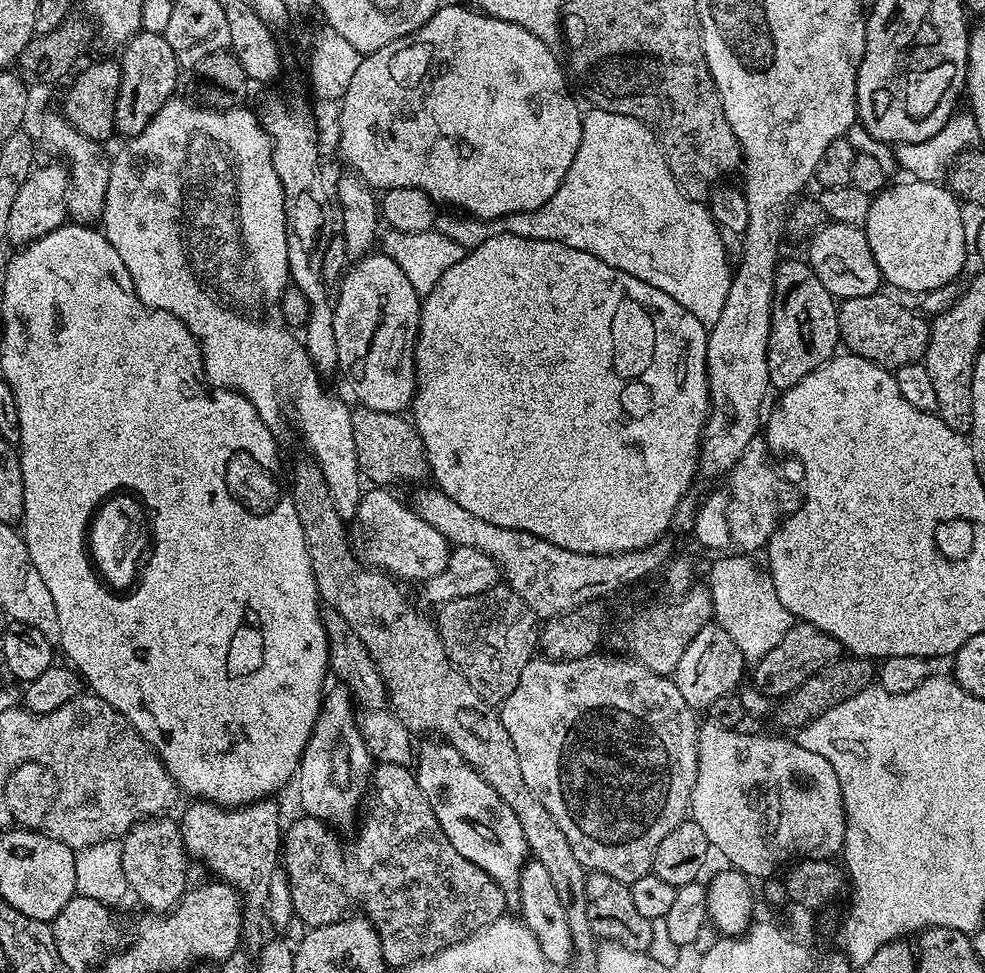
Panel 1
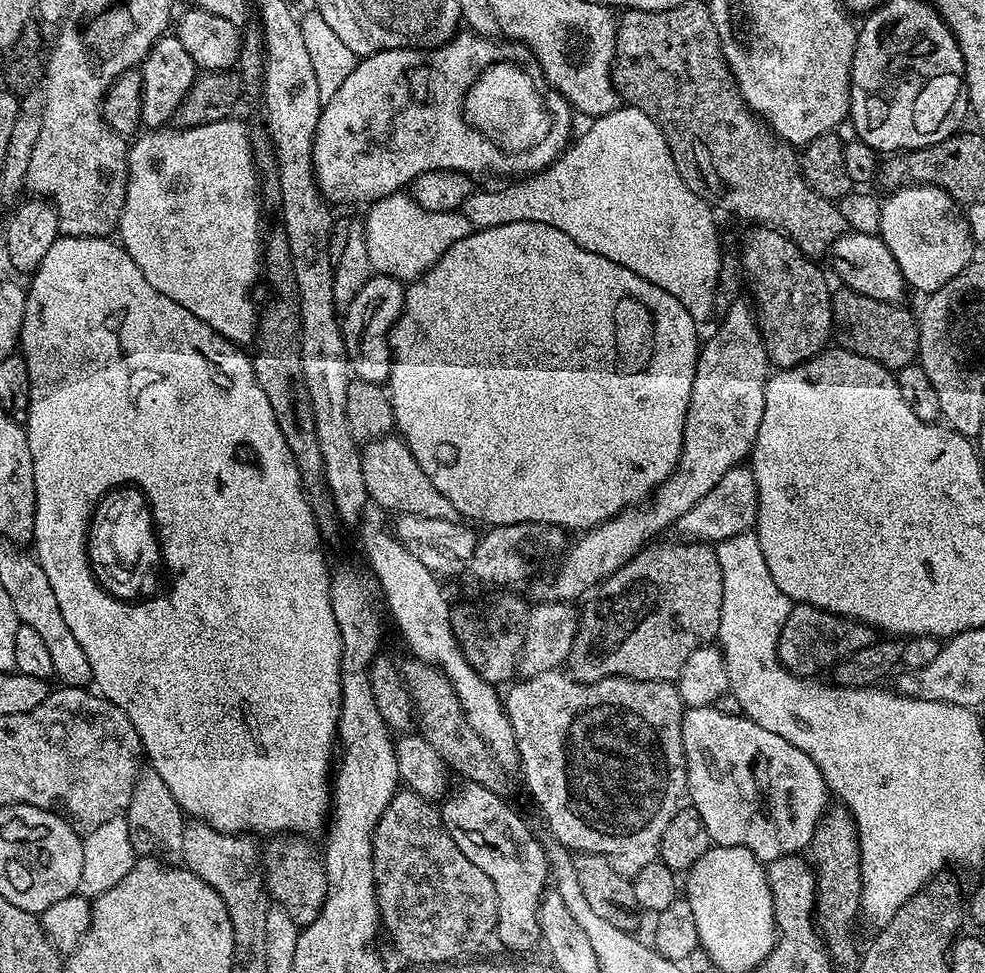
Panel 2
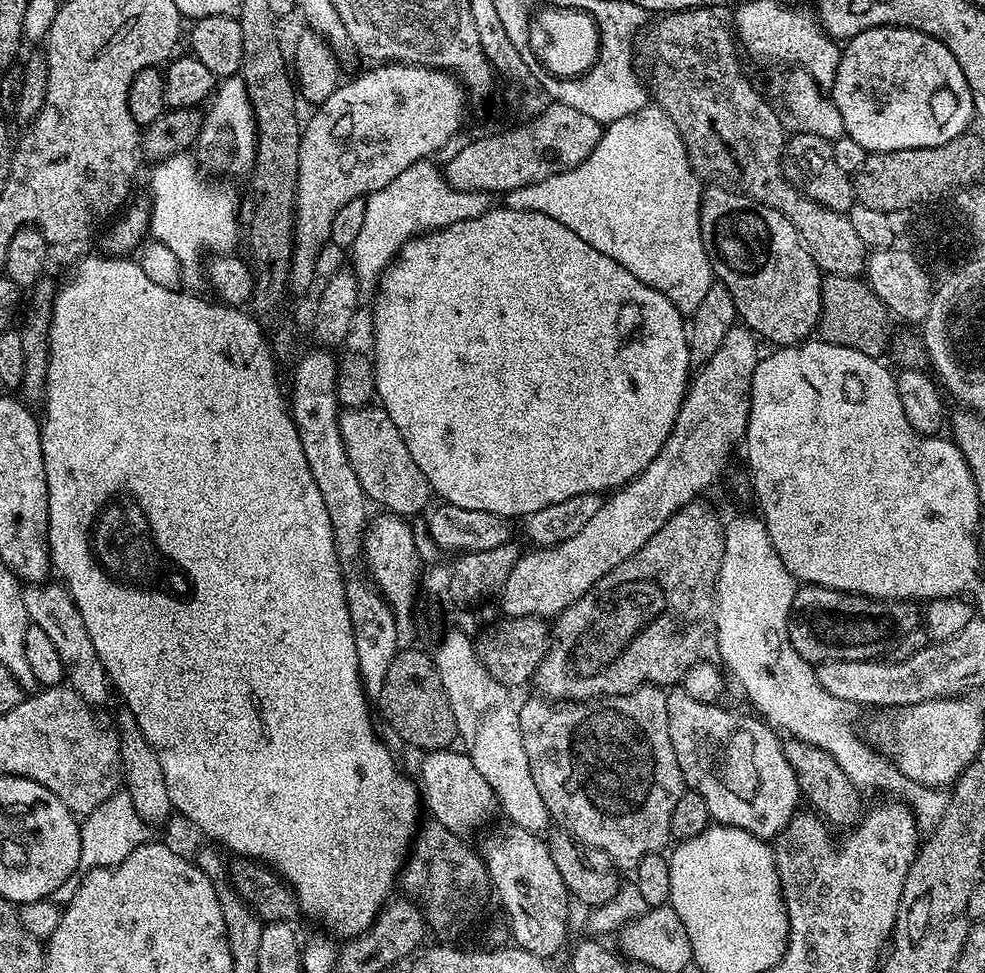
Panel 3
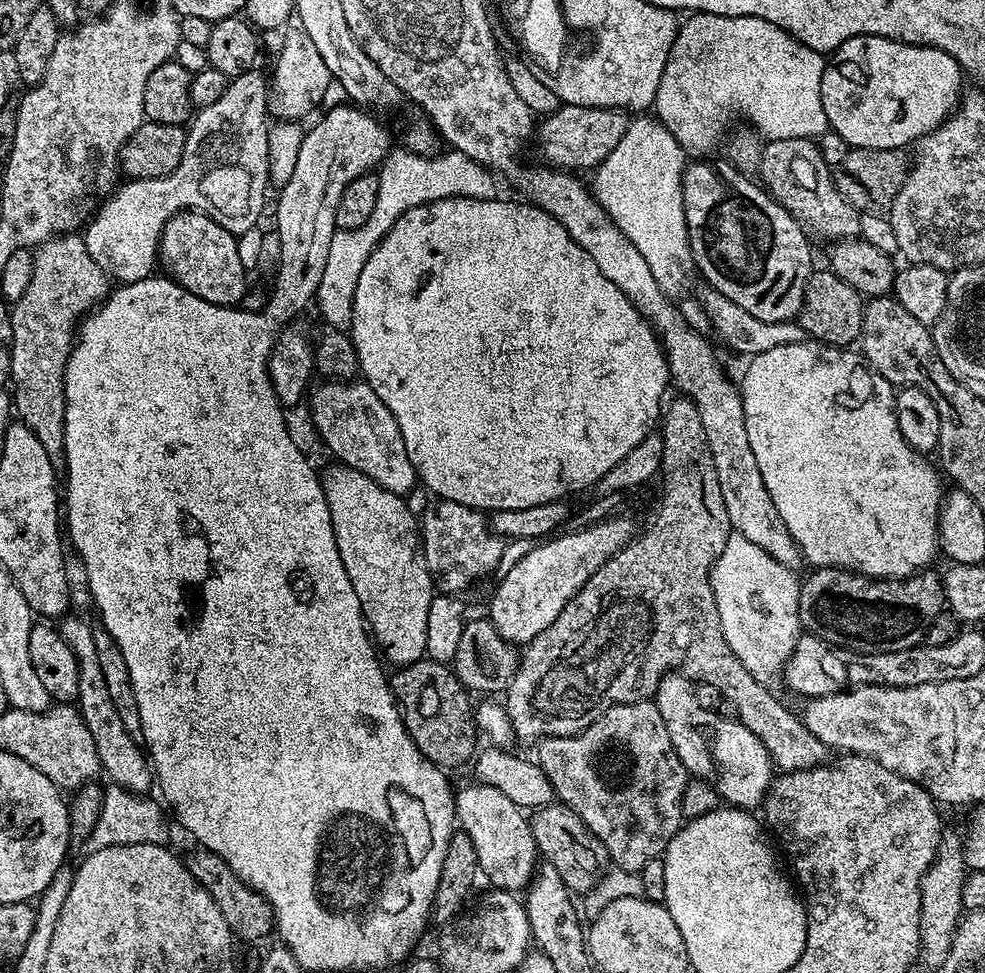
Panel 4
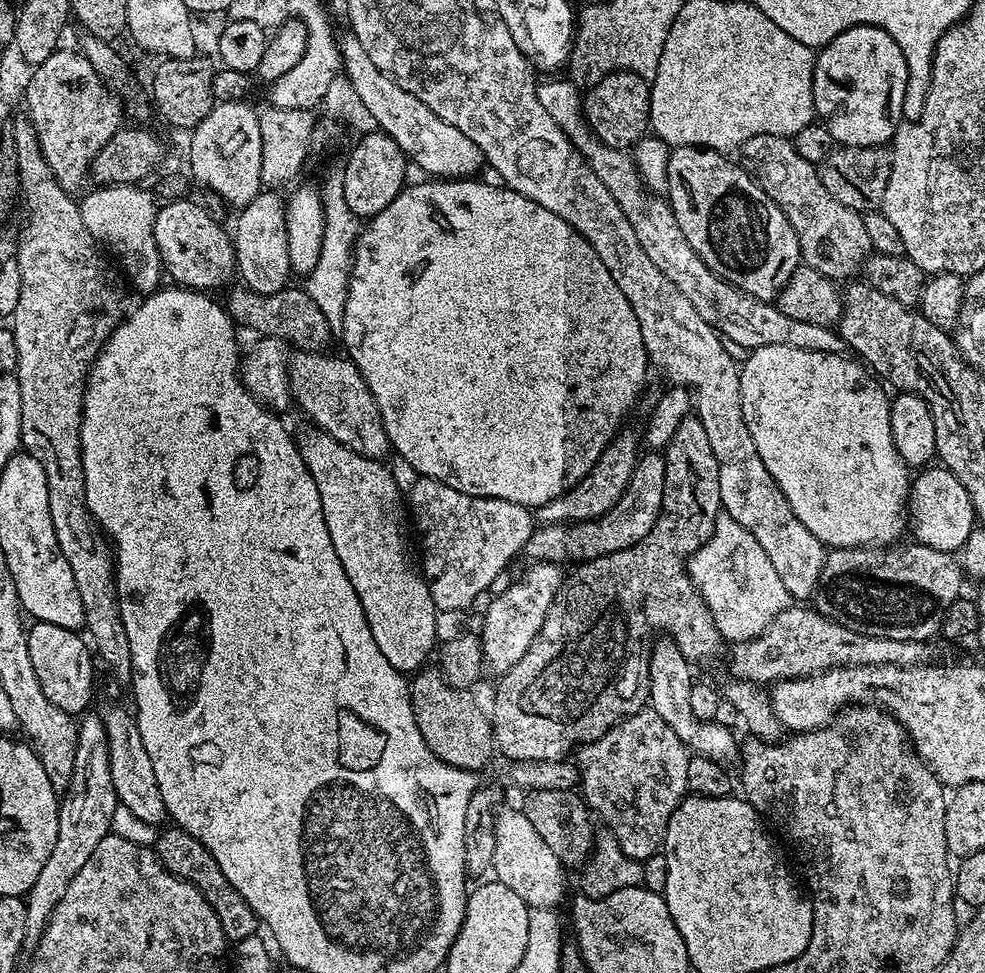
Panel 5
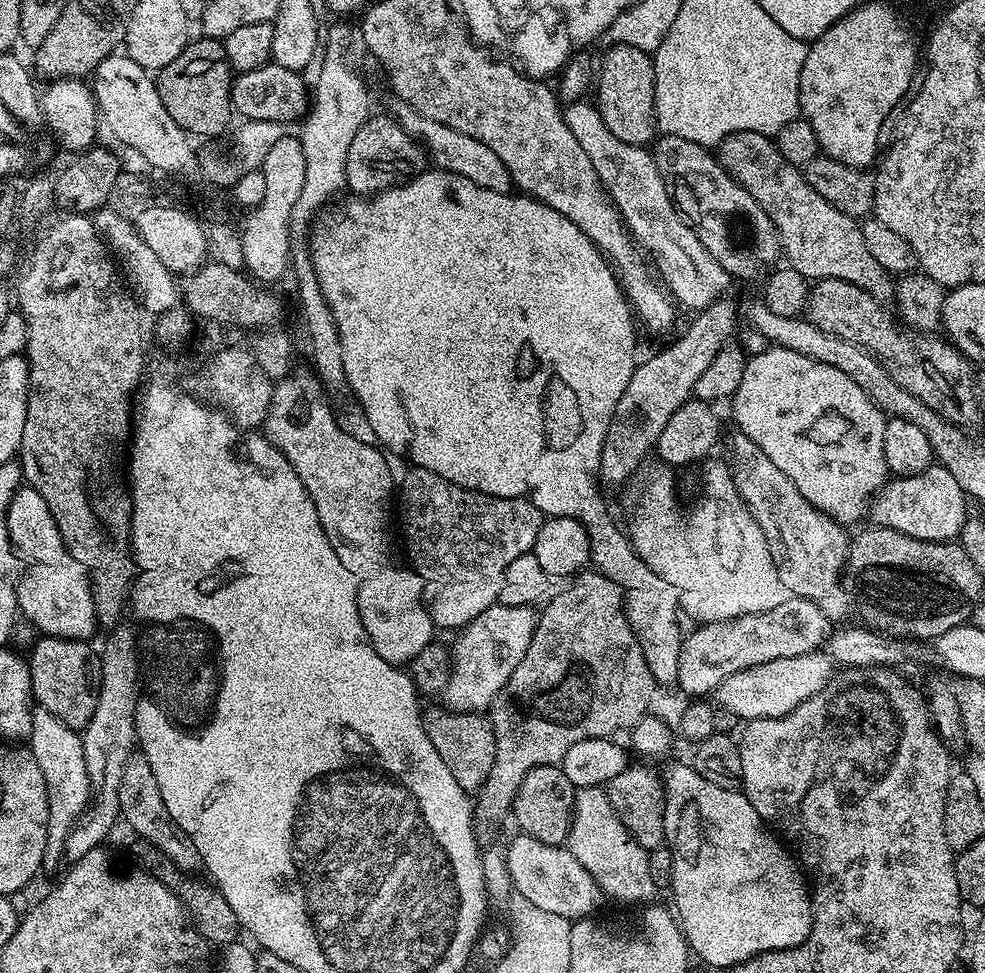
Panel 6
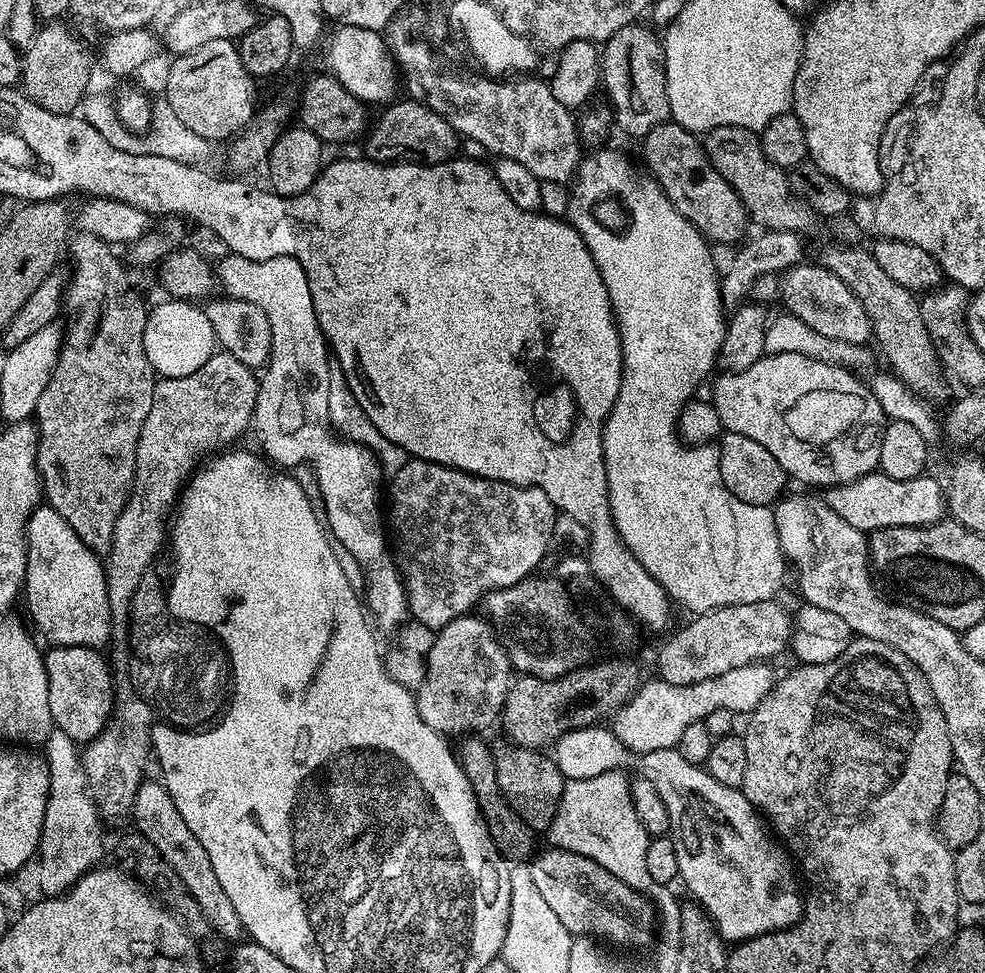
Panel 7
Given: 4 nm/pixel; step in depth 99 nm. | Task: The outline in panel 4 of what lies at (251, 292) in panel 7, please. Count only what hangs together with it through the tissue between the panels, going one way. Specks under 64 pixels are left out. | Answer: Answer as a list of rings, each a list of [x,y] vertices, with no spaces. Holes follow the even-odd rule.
[[[332,462],[332,465],[322,472],[322,483],[332,519],[334,538],[338,542],[338,554],[342,554],[342,566],[346,566],[346,574],[350,574],[354,594],[358,594],[364,619],[383,659],[389,665],[392,663],[392,666],[413,664],[425,659],[426,624],[434,595],[434,585],[430,570],[426,566],[417,513],[415,516],[408,509],[407,499],[404,496],[378,486],[378,482],[366,478],[366,474],[339,462]]]

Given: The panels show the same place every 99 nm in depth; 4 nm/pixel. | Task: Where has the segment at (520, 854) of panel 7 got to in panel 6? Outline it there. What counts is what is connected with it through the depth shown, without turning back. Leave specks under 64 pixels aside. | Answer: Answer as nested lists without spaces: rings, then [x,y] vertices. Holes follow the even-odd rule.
[[[447,707],[432,708],[423,713],[424,729],[438,750],[438,758],[446,762],[448,775],[454,778],[466,794],[479,793],[481,787],[490,778],[490,766],[494,766],[496,743],[491,719],[479,712],[453,712]]]

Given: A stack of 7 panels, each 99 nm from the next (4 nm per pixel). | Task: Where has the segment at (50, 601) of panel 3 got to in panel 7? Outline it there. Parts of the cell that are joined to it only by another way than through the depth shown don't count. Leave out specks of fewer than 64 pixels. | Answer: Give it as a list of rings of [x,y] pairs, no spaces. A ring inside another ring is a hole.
[[[148,778],[138,786],[138,794],[134,794],[134,806],[130,816],[131,819],[136,819],[135,831],[150,842],[154,842],[162,858],[166,858],[166,862],[176,871],[178,878],[182,878],[186,890],[194,894],[194,902],[202,906],[202,914],[206,914],[209,929],[213,933],[217,932],[224,940],[239,941],[245,935],[242,918],[238,918],[230,897],[218,883],[218,877],[214,874],[214,866],[210,863],[210,854],[206,854],[202,842],[194,838],[194,830],[186,826],[182,814],[178,814],[178,806],[174,806],[174,798],[170,798],[170,794],[159,779]]]

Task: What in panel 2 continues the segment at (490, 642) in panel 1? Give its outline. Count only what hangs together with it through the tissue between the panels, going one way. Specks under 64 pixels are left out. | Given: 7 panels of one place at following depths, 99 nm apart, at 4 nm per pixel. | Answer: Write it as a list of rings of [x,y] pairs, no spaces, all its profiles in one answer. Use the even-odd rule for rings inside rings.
[[[492,590],[489,596],[456,604],[451,609],[454,638],[466,662],[482,679],[495,686],[507,685],[517,675],[516,660],[520,657],[524,641],[524,623],[528,621],[529,605],[523,604],[512,592]]]

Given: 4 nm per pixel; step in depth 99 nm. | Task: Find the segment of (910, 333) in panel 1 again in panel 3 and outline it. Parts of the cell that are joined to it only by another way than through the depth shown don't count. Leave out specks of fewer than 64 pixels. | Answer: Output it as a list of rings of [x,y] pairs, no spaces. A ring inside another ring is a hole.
[[[829,275],[821,279],[819,339],[834,346],[846,346],[850,350],[858,350],[867,356],[880,358],[887,348],[889,351],[890,341],[893,339],[891,323],[893,324],[893,321],[887,306],[872,293],[872,289],[863,279]]]

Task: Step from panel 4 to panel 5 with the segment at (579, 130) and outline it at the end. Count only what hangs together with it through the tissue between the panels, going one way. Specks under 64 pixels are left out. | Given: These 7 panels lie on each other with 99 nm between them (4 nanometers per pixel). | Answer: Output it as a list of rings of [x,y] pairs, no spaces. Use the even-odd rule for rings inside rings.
[[[625,70],[610,72],[591,87],[592,92],[583,97],[584,115],[596,137],[611,148],[631,149],[640,143],[650,132],[650,102],[652,94],[649,81],[643,80],[638,73]]]

